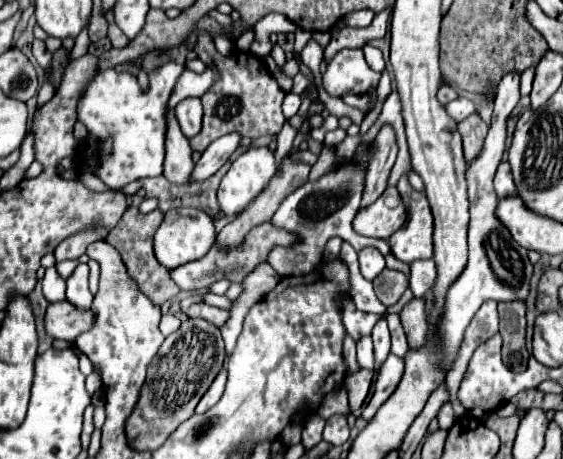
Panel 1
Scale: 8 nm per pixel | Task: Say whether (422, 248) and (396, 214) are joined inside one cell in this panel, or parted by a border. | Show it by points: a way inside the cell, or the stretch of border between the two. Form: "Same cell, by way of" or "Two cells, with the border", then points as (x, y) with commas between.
Two cells, with the border (388, 240), (395, 231), (398, 231), (405, 224), (408, 217), (408, 209), (405, 207), (399, 190), (396, 187)

